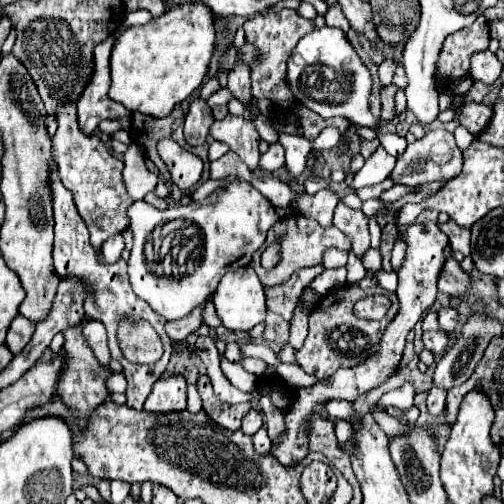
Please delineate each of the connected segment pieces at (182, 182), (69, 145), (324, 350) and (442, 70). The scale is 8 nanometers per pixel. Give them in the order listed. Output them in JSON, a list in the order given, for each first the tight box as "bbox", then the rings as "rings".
[{"bbox":[158,140,202,190],"rings":[[[160,140],[158,142],[160,158],[164,160],[168,172],[172,174],[172,182],[180,190],[190,190],[202,176],[202,160],[192,152],[184,150],[174,140]]]},{"bbox":[52,106,132,250],"rings":[[[76,106],[60,108],[56,120],[58,120],[58,130],[52,138],[52,156],[58,164],[60,180],[74,196],[78,214],[90,230],[90,242],[94,250],[100,250],[102,242],[108,236],[124,232],[130,224],[126,208],[132,204],[132,198],[128,196],[122,180],[124,162],[114,158],[110,148],[98,136],[94,134],[86,136],[80,132],[76,122]]]},{"bbox":[296,286,398,380],"rings":[[[346,286],[342,288],[338,294],[326,296],[310,314],[310,332],[308,338],[304,342],[304,346],[296,352],[296,360],[298,364],[304,368],[304,372],[316,376],[318,380],[324,380],[328,376],[332,376],[338,368],[352,368],[360,362],[364,362],[364,358],[372,356],[376,352],[376,346],[380,344],[380,338],[388,326],[388,322],[392,320],[394,312],[396,312],[396,304],[398,304],[398,296],[396,292],[388,292],[388,298],[392,300],[392,308],[390,314],[380,320],[380,322],[370,322],[370,320],[358,320],[352,314],[352,306],[356,300],[360,300],[362,296],[368,294],[384,294],[384,288],[378,286],[376,288],[368,288],[368,290],[360,290],[358,286]]]},{"bbox":[436,16,490,84],"rings":[[[480,16],[472,26],[458,30],[444,40],[440,60],[436,66],[436,76],[444,78],[446,84],[460,76],[466,76],[470,54],[486,50],[488,44],[490,44],[488,22],[484,16]]]}]

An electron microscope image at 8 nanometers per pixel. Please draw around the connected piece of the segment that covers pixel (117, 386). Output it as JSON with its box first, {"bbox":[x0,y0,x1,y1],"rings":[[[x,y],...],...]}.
{"bbox":[106,372,127,393],"rings":[[[122,372],[112,374],[112,376],[108,378],[106,386],[108,386],[108,390],[110,390],[110,392],[125,393],[127,389],[127,381],[126,378],[124,378],[124,374]]]}

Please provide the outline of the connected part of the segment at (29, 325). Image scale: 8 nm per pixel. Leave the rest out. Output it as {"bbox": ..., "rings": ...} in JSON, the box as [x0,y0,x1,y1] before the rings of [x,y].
{"bbox":[6,314,36,354],"rings":[[[18,314],[12,320],[8,336],[6,336],[6,346],[10,348],[12,354],[22,352],[22,348],[30,342],[30,338],[34,334],[34,328],[36,328],[36,322],[28,322],[28,318],[24,318],[22,314]]]}

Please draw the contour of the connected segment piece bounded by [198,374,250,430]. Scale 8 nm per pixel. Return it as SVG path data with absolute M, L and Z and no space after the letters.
M204 374L200 376L198 380L198 394L202 398L202 406L206 410L206 414L220 426L228 428L228 430L238 430L240 428L240 422L242 418L248 414L250 410L250 404L226 404L226 402L220 402L214 392L212 392L212 384L210 384L210 378Z

